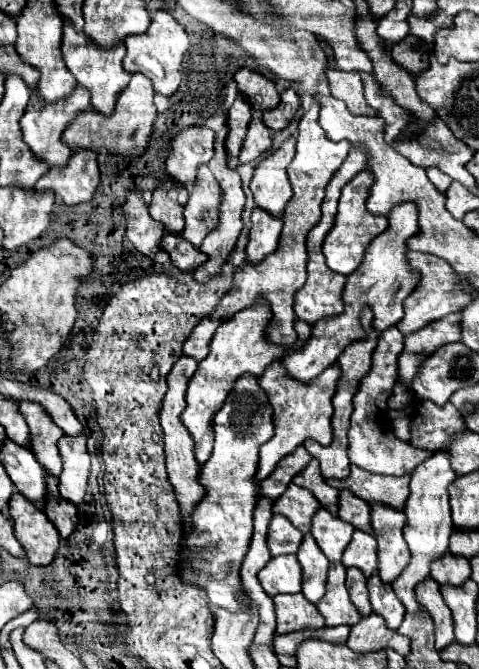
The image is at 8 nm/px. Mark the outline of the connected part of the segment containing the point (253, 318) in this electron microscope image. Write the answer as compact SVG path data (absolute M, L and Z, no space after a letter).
M252 305L252 309L242 309L240 313L236 313L236 317L220 325L216 337L212 337L210 341L208 357L200 361L196 373L188 381L188 389L186 389L188 405L180 419L194 439L194 453L200 465L212 453L212 445L214 445L212 417L224 405L234 381L244 373L262 377L266 367L270 367L276 359L284 357L284 349L276 349L276 345L268 345L268 341L264 341L264 325L268 325L268 317L272 317L272 313L268 313L268 305Z

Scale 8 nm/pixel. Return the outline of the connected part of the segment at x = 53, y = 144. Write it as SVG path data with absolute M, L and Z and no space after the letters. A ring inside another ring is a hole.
M76 87L76 93L72 93L72 97L68 97L68 101L60 101L60 105L44 105L38 101L36 97L36 89L30 91L30 103L28 109L24 113L24 117L20 119L22 125L22 135L24 135L24 143L30 147L30 151L34 153L36 159L40 159L42 163L46 163L50 169L54 167L64 167L70 161L72 149L68 149L62 143L62 133L70 127L70 123L74 121L74 117L82 111L90 109L90 101L88 101L88 93L84 93L84 89Z

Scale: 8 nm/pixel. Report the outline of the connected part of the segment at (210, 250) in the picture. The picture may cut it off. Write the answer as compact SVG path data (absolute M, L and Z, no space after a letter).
M226 127L222 129L222 133L216 137L216 145L214 145L214 157L212 157L212 161L208 163L208 167L210 167L210 171L214 173L214 177L218 179L218 183L220 183L220 187L222 187L222 203L220 203L220 223L218 223L218 227L202 241L202 245L200 245L200 251L208 257L208 261L204 263L204 267L206 267L206 271L210 273L210 277L214 277L214 275L218 275L220 273L220 267L224 265L224 261L228 259L228 255L232 253L232 249L234 249L234 243L236 243L236 239L238 239L238 235L240 235L240 229L242 229L242 209L244 209L244 191L242 191L242 187L240 187L240 175L228 165L228 155L224 153L224 137L226 137Z

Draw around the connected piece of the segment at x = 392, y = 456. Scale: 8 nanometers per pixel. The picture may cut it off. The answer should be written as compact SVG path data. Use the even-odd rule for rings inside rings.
M396 327L380 333L378 345L372 353L372 367L368 375L364 375L364 379L360 381L360 387L354 395L352 425L348 429L348 441L350 441L348 457L350 457L350 463L360 465L362 469L368 469L370 473L380 473L380 475L412 473L420 461L432 455L426 449L418 449L406 441L400 441L392 430L384 430L382 423L378 421L378 415L386 409L386 401L396 383L396 359L402 351L402 345L404 345L404 335Z

